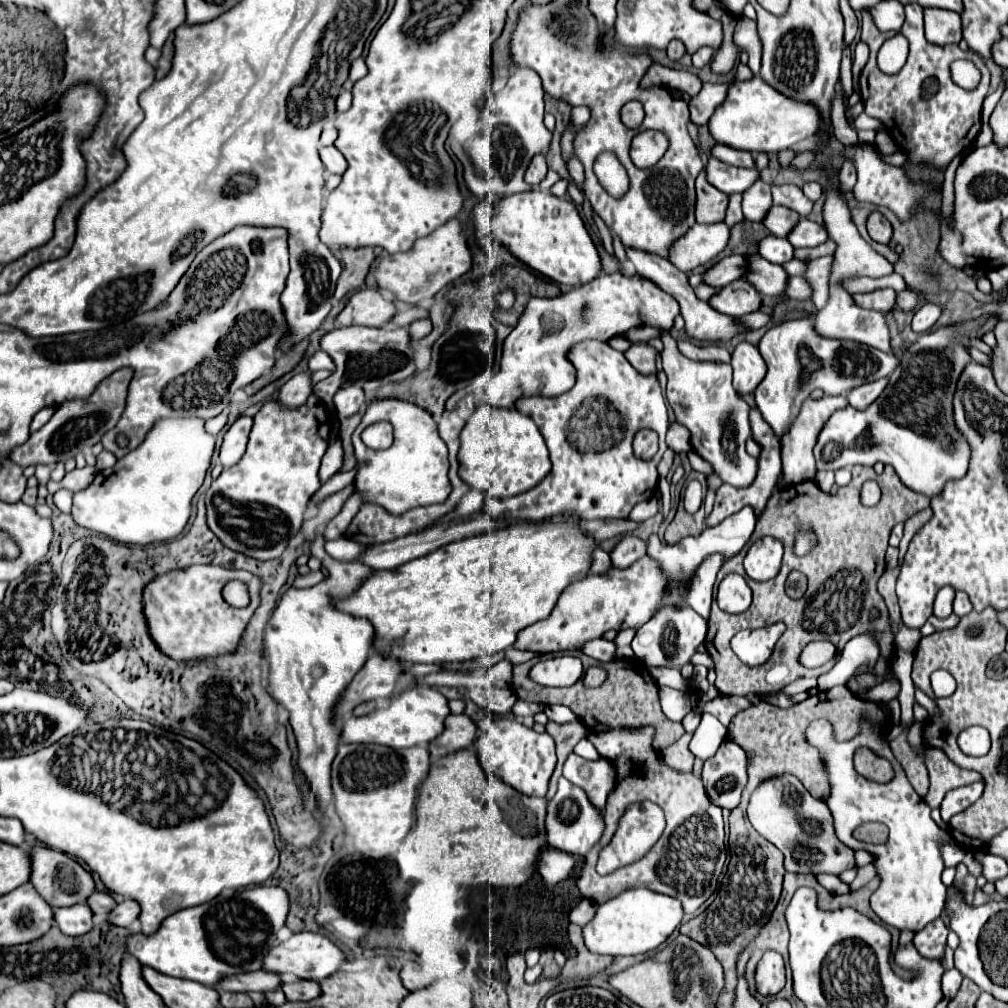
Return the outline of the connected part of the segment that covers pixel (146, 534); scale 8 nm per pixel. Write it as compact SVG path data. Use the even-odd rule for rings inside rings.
M163 418L153 424L153 430L147 432L145 442L119 458L117 464L109 470L101 470L95 474L93 482L73 494L73 510L71 516L77 526L107 536L115 542L123 544L153 544L165 542L179 536L191 514L191 500L195 492L201 488L205 480L205 472L211 464L211 456L215 450L215 438L205 430L205 422L201 418Z

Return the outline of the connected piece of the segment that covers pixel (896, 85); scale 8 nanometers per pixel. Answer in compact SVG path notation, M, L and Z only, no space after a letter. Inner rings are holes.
M907 4L905 6L905 24L903 28L899 30L907 40L909 40L909 58L905 62L905 66L893 74L893 76L887 76L883 74L879 68L877 68L877 50L881 48L881 44L887 40L887 38L893 38L893 34L877 34L877 28L873 26L873 22L869 22L869 14L863 14L863 24L861 24L861 42L865 42L869 46L869 60L861 72L861 80L859 80L859 92L861 92L861 100L863 100L863 106L865 106L865 114L869 114L871 118L877 118L883 122L887 134L897 142L899 150L901 152L907 152L907 158L909 162L913 164L925 164L925 166L931 166L935 170L945 170L949 166L949 162L957 156L957 154L963 154L971 144L973 140L977 138L979 130L981 130L981 104L987 96L987 90L989 90L989 70L983 62L983 58L973 52L973 50L967 50L963 52L957 44L951 44L951 46L933 46L925 40L923 36L923 8L917 6L917 4ZM957 58L969 58L973 60L973 64L981 70L981 82L975 90L967 92L963 88L959 88L957 84L953 84L951 80L951 74L949 74L949 64Z

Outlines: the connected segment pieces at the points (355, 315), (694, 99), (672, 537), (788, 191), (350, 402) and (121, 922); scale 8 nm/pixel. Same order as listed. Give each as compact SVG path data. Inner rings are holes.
M363 288L363 292L375 292L375 294L353 294L345 308L341 310L341 326L383 326L387 324L395 314L397 308L393 302L385 300L377 290Z
M705 82L701 92L697 96L691 96L689 112L691 112L691 122L695 126L707 124L707 118L711 118L713 110L717 108L717 104L721 104L721 100L725 100L727 88L729 88L729 84Z
M686 483L681 492L675 518L673 518L673 522L671 522L671 524L667 526L667 530L665 530L665 542L667 542L667 544L677 544L677 542L679 542L681 538L685 538L685 536L697 536L697 534L701 534L706 528L704 506L700 507L694 514L687 514L683 504L685 487Z
M781 184L781 186L773 186L773 204L781 204L787 206L791 210L795 210L801 218L807 218L813 210L813 202L805 198L803 190L795 184Z
M349 386L349 388L341 388L335 398L335 408L339 412L339 418L347 418L357 414L357 410L365 404L365 392L361 386Z
M123 900L117 906L113 906L113 910L107 916L107 922L113 926L129 928L133 922L137 922L137 914L139 914L139 906L133 900Z

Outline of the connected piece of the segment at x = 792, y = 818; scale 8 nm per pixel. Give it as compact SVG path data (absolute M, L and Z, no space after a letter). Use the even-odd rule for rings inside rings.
M793 774L773 776L757 786L749 798L747 816L753 828L785 854L787 872L841 874L855 866L853 850L845 848L835 836L829 808L823 800L813 798Z

